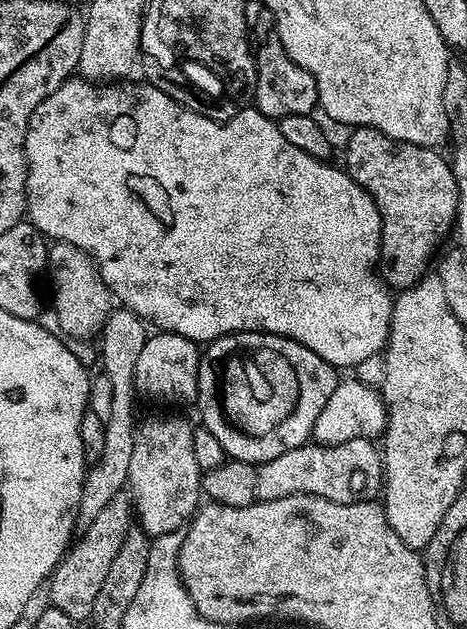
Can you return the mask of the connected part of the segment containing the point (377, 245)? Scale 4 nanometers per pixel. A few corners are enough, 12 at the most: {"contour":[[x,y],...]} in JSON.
{"contour":[[65,81],[26,211],[209,343],[382,353],[382,220],[247,107]]}

